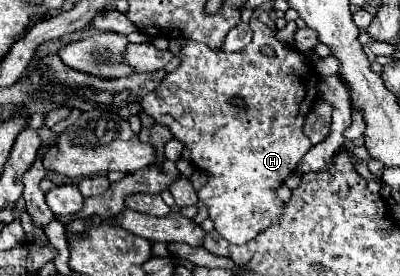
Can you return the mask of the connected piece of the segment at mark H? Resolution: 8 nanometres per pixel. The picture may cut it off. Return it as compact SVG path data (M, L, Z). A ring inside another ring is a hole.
M251 19L251 29L253 41L237 53L213 51L205 43L197 41L181 43L179 69L167 73L161 85L141 99L141 113L147 113L159 125L169 127L173 137L191 151L193 163L211 175L209 183L197 191L197 197L207 207L209 219L215 223L215 231L233 245L251 241L261 233L261 229L267 229L281 215L283 201L277 199L275 191L311 149L311 141L303 133L303 121L315 101L319 81L319 73L309 65L307 57L291 47L283 47L275 39L275 33L271 33L259 19ZM263 45L273 47L275 55L263 55ZM229 97L241 97L249 109L245 109L245 113L237 113L237 109L229 105Z

